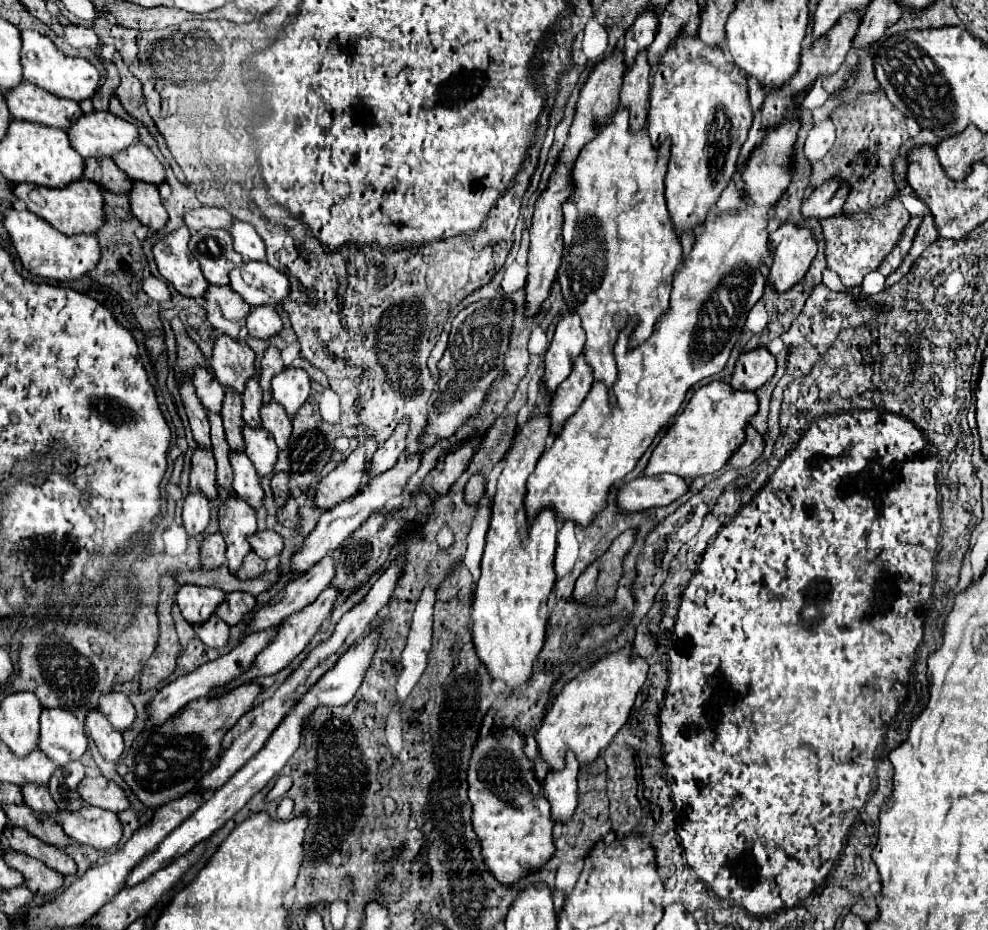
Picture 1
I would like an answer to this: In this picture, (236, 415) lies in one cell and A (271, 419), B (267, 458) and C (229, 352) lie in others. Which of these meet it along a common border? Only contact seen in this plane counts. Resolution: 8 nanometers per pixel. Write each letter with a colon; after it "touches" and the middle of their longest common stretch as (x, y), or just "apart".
A: apart
B: touches (243, 437)
C: touches (233, 390)

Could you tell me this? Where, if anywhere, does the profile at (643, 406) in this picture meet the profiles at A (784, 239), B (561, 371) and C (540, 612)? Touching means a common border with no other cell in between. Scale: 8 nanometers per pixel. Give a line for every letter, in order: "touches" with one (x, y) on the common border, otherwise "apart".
A: touches (765, 261)
B: apart
C: touches (525, 494)

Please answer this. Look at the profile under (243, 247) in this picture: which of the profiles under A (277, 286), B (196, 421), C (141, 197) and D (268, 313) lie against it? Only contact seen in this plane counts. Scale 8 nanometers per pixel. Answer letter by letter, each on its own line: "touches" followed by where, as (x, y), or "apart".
A: touches (256, 260)
B: apart
C: apart
D: apart

